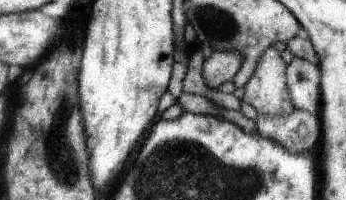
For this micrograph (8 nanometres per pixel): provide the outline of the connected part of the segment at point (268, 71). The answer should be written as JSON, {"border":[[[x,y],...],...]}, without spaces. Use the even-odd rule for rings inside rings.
{"border":[[[265,48],[252,78],[243,86],[241,100],[265,116],[287,116],[295,110],[289,96],[287,63],[275,48]]]}

